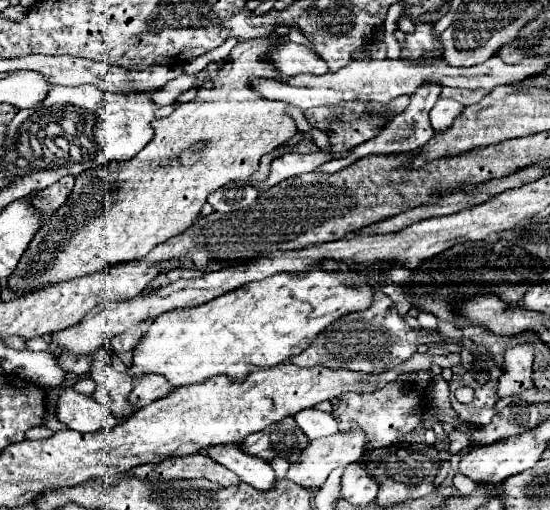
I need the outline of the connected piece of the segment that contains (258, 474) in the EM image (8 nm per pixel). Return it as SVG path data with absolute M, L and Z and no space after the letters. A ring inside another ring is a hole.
M211 445L211 449L203 449L203 453L231 469L241 481L253 485L259 491L271 489L277 481L269 461L243 453L239 445Z

